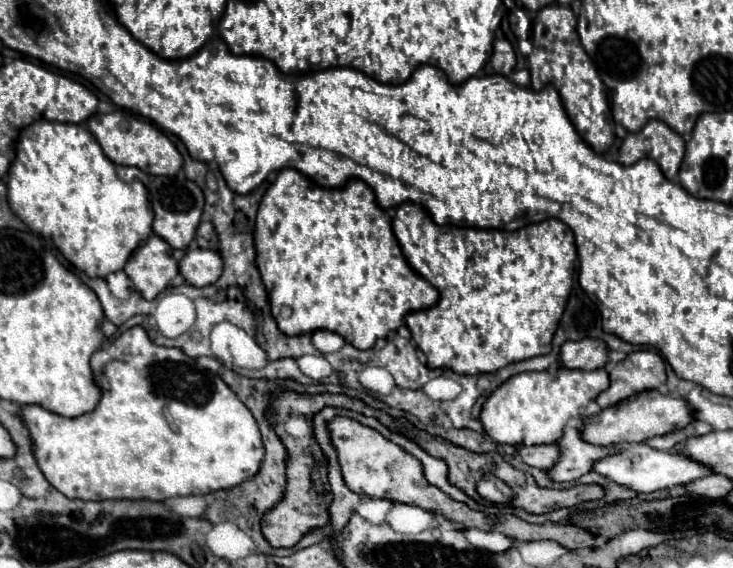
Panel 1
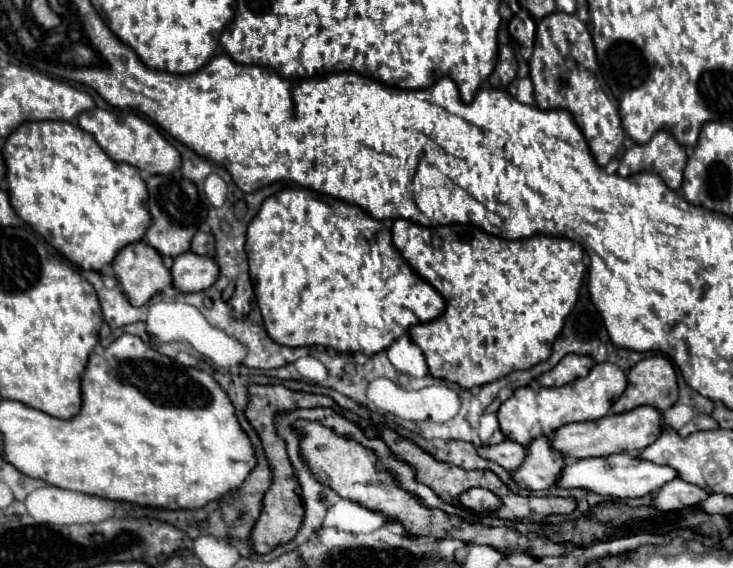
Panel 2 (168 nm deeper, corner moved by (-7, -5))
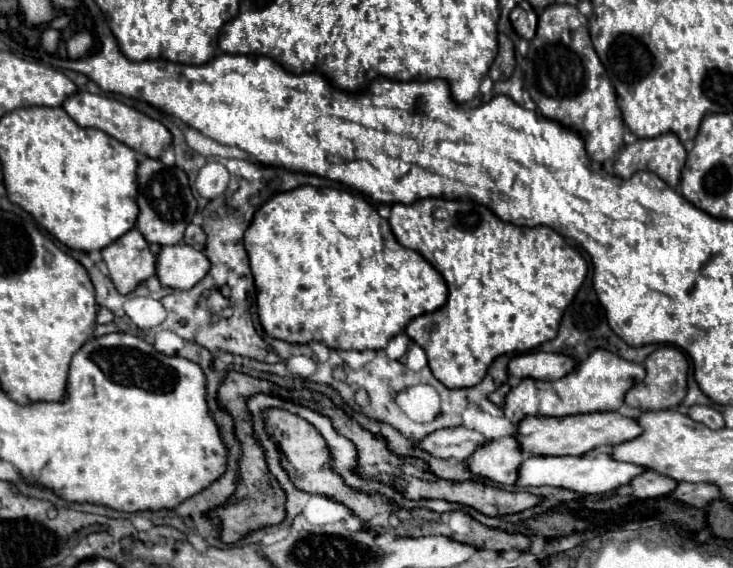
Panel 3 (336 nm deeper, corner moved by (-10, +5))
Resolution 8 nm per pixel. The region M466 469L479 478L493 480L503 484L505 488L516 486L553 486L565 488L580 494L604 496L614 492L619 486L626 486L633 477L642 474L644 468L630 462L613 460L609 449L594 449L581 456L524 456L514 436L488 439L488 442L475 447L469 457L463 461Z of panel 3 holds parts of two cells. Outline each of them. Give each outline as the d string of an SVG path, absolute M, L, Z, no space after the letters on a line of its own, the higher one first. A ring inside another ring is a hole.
M506 436L479 444L469 457L465 457L463 463L471 474L510 488L515 485L524 457L516 438Z
M594 449L581 456L533 456L526 455L519 465L516 486L553 486L565 488L580 494L604 496L614 492L619 486L626 486L633 477L642 474L644 468L630 462L613 460L609 449Z

